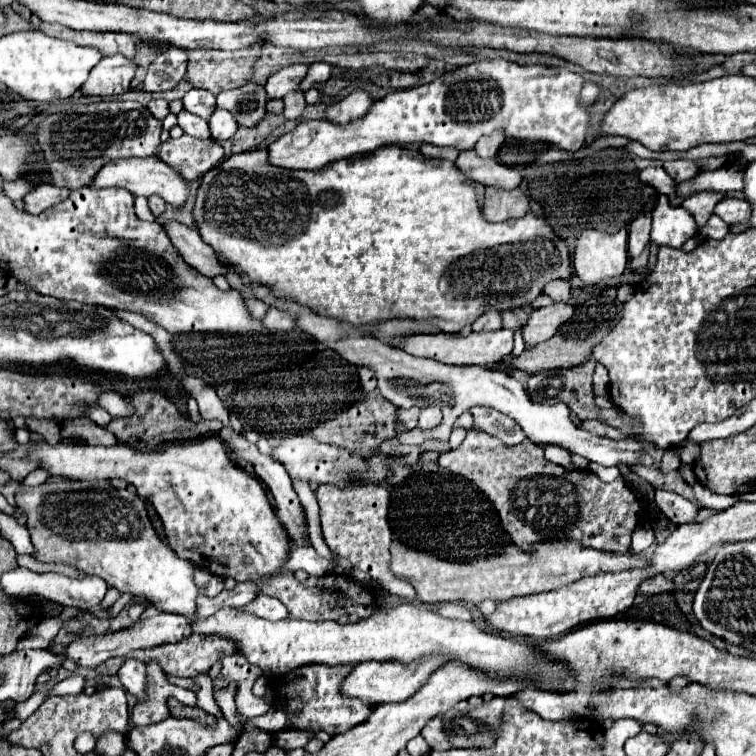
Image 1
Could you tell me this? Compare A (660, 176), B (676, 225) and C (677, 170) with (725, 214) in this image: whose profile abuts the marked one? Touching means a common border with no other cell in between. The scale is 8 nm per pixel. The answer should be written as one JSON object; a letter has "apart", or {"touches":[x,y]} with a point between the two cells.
{"A":"apart","B":"apart","C":"apart"}

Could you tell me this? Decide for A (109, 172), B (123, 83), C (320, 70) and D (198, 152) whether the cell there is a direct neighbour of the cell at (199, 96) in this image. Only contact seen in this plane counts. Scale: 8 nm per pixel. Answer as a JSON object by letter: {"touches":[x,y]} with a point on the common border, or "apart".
{"A":"apart","B":"apart","C":"apart","D":"apart"}

